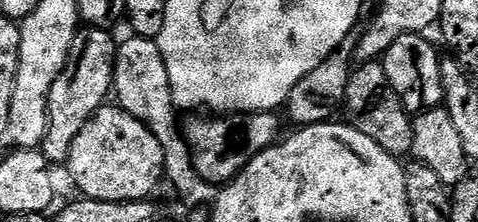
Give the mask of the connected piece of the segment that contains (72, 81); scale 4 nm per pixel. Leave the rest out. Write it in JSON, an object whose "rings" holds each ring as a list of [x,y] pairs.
{"rings":[[[83,25],[73,37],[65,69],[57,77],[57,81],[53,81],[53,89],[49,89],[47,136],[44,137],[41,148],[48,164],[66,164],[67,154],[73,145],[73,137],[81,133],[85,121],[89,121],[89,117],[93,117],[96,111],[108,102],[112,94],[117,39],[111,34],[110,30],[102,27]]]}

